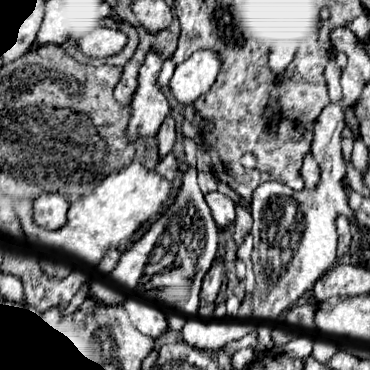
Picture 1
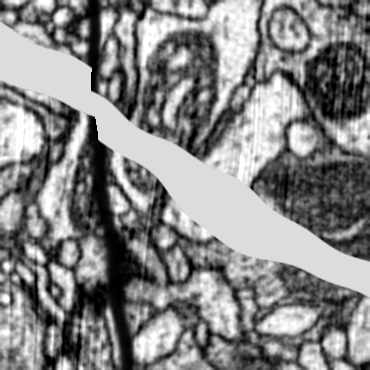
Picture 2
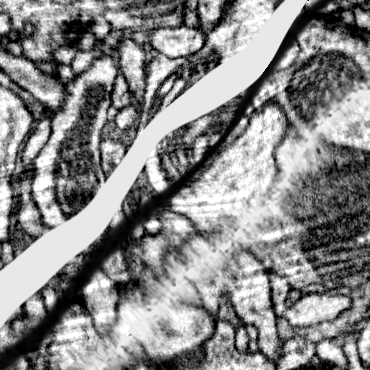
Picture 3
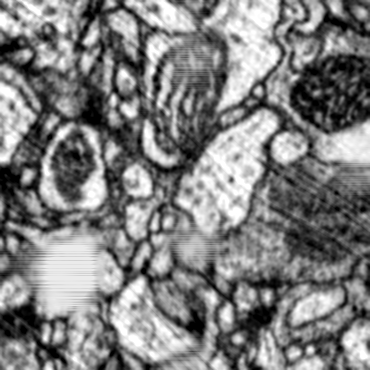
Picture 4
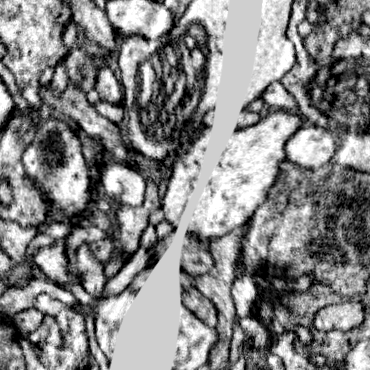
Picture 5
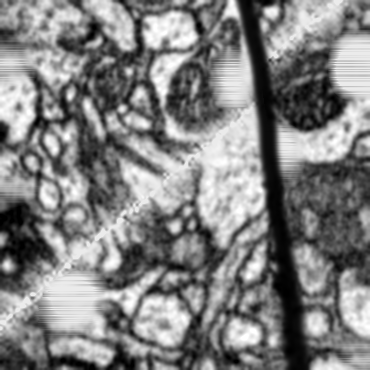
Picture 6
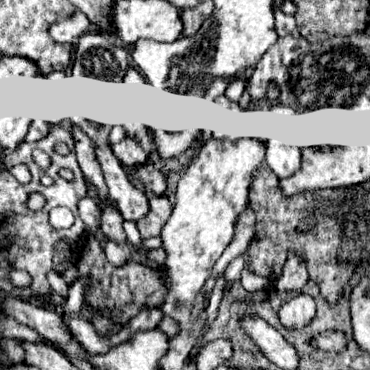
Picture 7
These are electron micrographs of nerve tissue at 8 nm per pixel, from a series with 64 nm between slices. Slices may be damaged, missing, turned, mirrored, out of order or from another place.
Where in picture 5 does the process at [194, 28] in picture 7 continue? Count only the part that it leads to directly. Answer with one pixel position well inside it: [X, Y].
[177, 1]

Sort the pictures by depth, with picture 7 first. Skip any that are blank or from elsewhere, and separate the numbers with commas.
7, 6, 5, 4, 3, 2, 1

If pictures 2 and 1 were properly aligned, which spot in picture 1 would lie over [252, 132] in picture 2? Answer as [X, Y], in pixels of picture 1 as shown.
[107, 230]

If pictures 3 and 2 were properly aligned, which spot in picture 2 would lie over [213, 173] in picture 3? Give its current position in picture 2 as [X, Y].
[215, 141]

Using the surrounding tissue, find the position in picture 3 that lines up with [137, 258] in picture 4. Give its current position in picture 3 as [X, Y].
[124, 269]

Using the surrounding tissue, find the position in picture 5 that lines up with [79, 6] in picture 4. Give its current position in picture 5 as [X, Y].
[57, 6]

